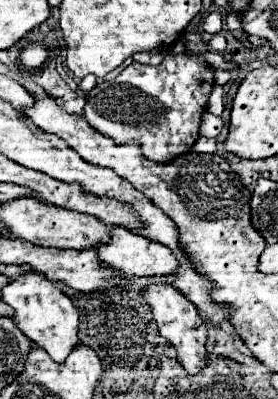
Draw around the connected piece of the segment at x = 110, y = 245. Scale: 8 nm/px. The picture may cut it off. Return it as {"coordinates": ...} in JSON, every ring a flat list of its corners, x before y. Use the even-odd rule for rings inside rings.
{"coordinates":[[112,226,110,242,96,244,94,250,98,252,98,258,102,262,106,262,108,266,118,268,126,274,132,274,132,276,164,276,164,274,172,274,178,266,176,256,166,246,162,246,160,242,154,242,154,240,148,240,144,236,138,236,136,232,126,230,122,226]]}

